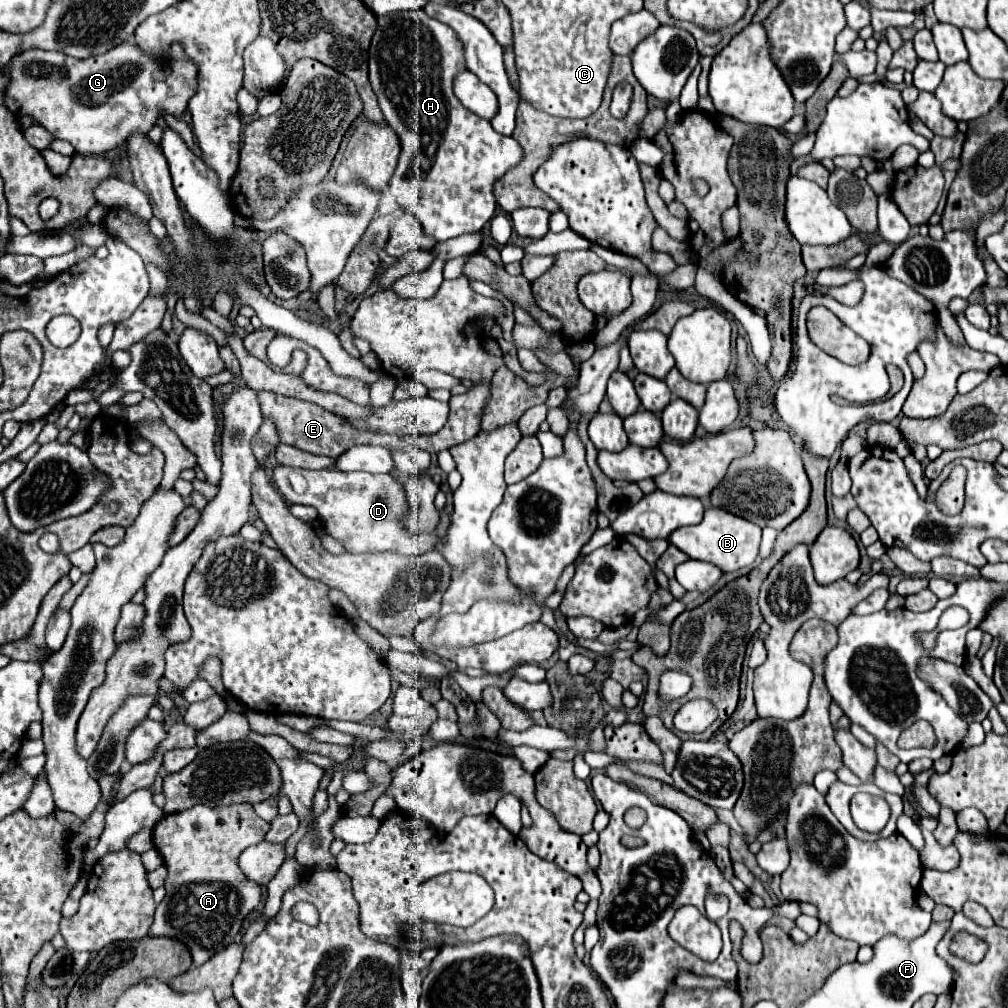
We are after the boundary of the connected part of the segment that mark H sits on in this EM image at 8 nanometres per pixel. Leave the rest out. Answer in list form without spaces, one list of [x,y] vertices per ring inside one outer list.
[[[423,10],[395,12],[377,18],[377,30],[369,48],[369,82],[379,98],[385,122],[397,132],[401,142],[399,164],[389,182],[389,192],[405,210],[421,220],[425,236],[435,242],[479,232],[493,218],[497,208],[493,182],[523,156],[521,146],[511,136],[495,132],[489,120],[469,112],[455,98],[453,76],[461,70],[465,70],[461,42],[449,26],[425,16]]]

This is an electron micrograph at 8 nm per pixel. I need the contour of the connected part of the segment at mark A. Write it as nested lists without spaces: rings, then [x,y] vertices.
[[[247,802],[215,808],[197,804],[189,810],[163,816],[153,828],[153,844],[167,866],[167,894],[157,904],[149,936],[165,936],[185,944],[195,968],[233,944],[243,918],[261,900],[261,888],[245,880],[245,874],[237,866],[237,856],[247,846],[259,844],[269,828]]]

